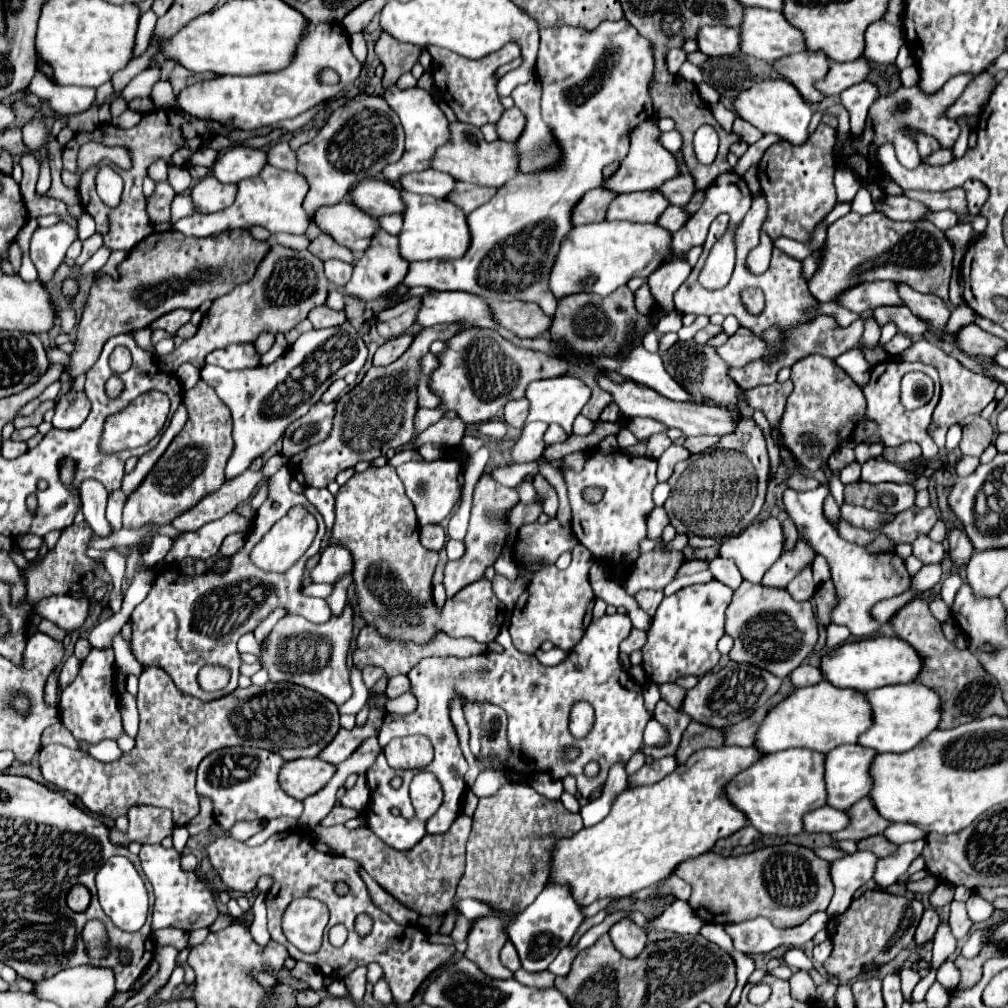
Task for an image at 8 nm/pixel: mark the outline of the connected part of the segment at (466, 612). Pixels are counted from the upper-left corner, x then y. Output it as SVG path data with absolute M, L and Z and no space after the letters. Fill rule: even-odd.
M386 464L380 468L370 468L366 472L356 472L336 494L336 522L332 530L332 544L344 544L350 548L354 556L354 578L356 578L356 598L360 616L368 626L374 626L380 636L396 642L416 642L428 644L440 632L460 638L472 636L478 642L492 642L500 632L506 616L506 608L492 592L492 582L482 578L466 586L452 598L444 602L442 608L436 606L432 596L432 574L436 568L438 554L426 550L418 538L418 520L414 514L414 506L406 496L405 488L396 474L395 468Z

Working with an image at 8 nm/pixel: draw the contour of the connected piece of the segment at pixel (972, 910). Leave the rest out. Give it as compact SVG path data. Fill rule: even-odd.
M972 894L966 902L966 908L968 908L968 916L972 922L976 924L982 924L982 922L990 922L992 918L992 912L994 912L994 906L988 904L982 896L978 894Z

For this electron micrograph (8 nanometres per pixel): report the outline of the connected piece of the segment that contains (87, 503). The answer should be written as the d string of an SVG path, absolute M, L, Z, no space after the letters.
M90 480L82 484L82 512L88 522L88 526L98 536L110 536L112 524L106 518L106 504L108 504L108 492L98 484L96 480Z

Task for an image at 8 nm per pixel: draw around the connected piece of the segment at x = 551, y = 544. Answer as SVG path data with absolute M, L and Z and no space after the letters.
M550 520L546 524L524 524L517 532L513 551L516 560L554 564L562 552L572 550L576 544L578 540L571 528L560 526L558 520Z

